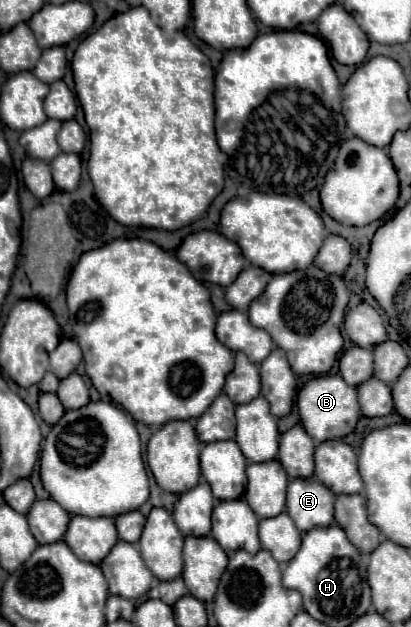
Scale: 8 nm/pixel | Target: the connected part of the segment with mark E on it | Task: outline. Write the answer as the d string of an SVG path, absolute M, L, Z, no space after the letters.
M316 477L294 479L288 485L286 513L292 517L296 527L306 533L314 525L330 525L334 519L336 495L326 489Z

